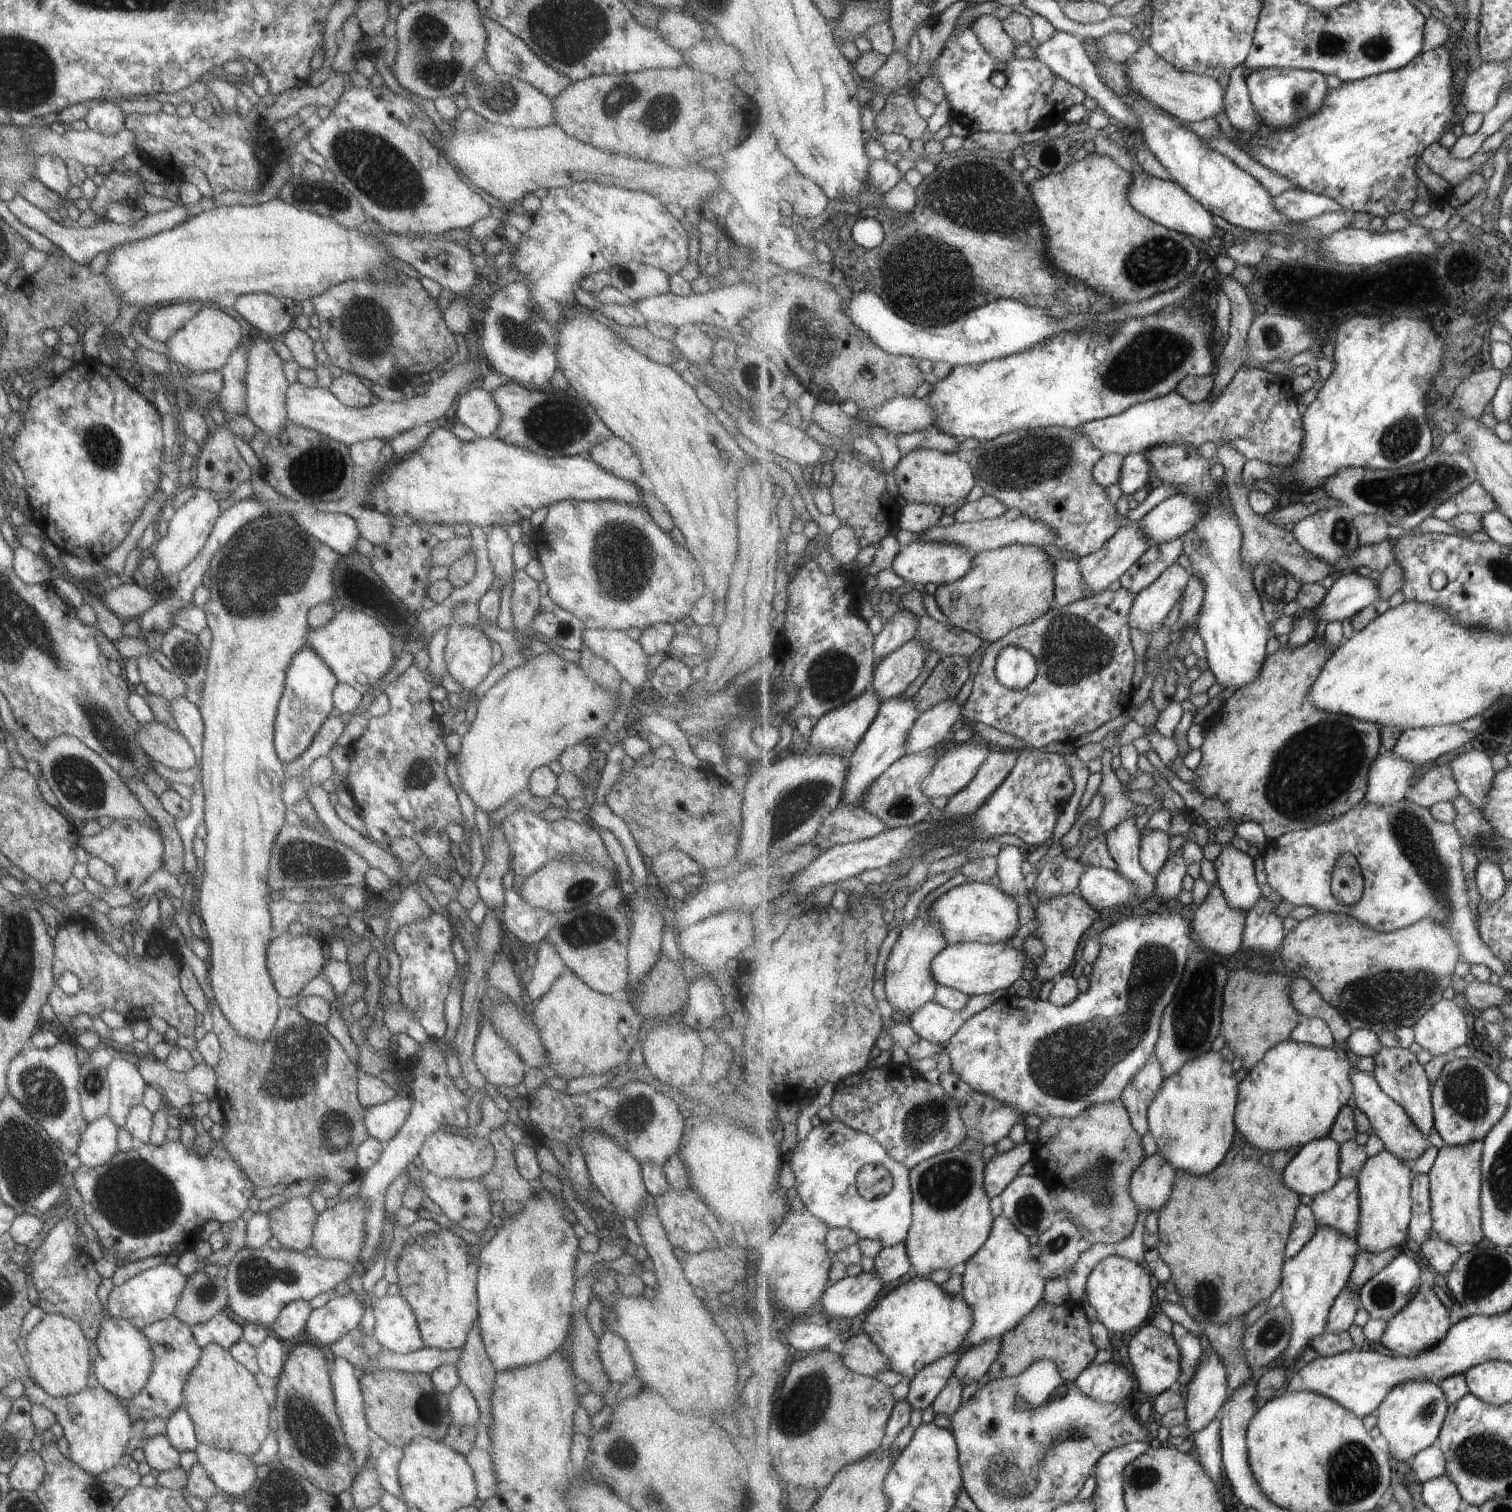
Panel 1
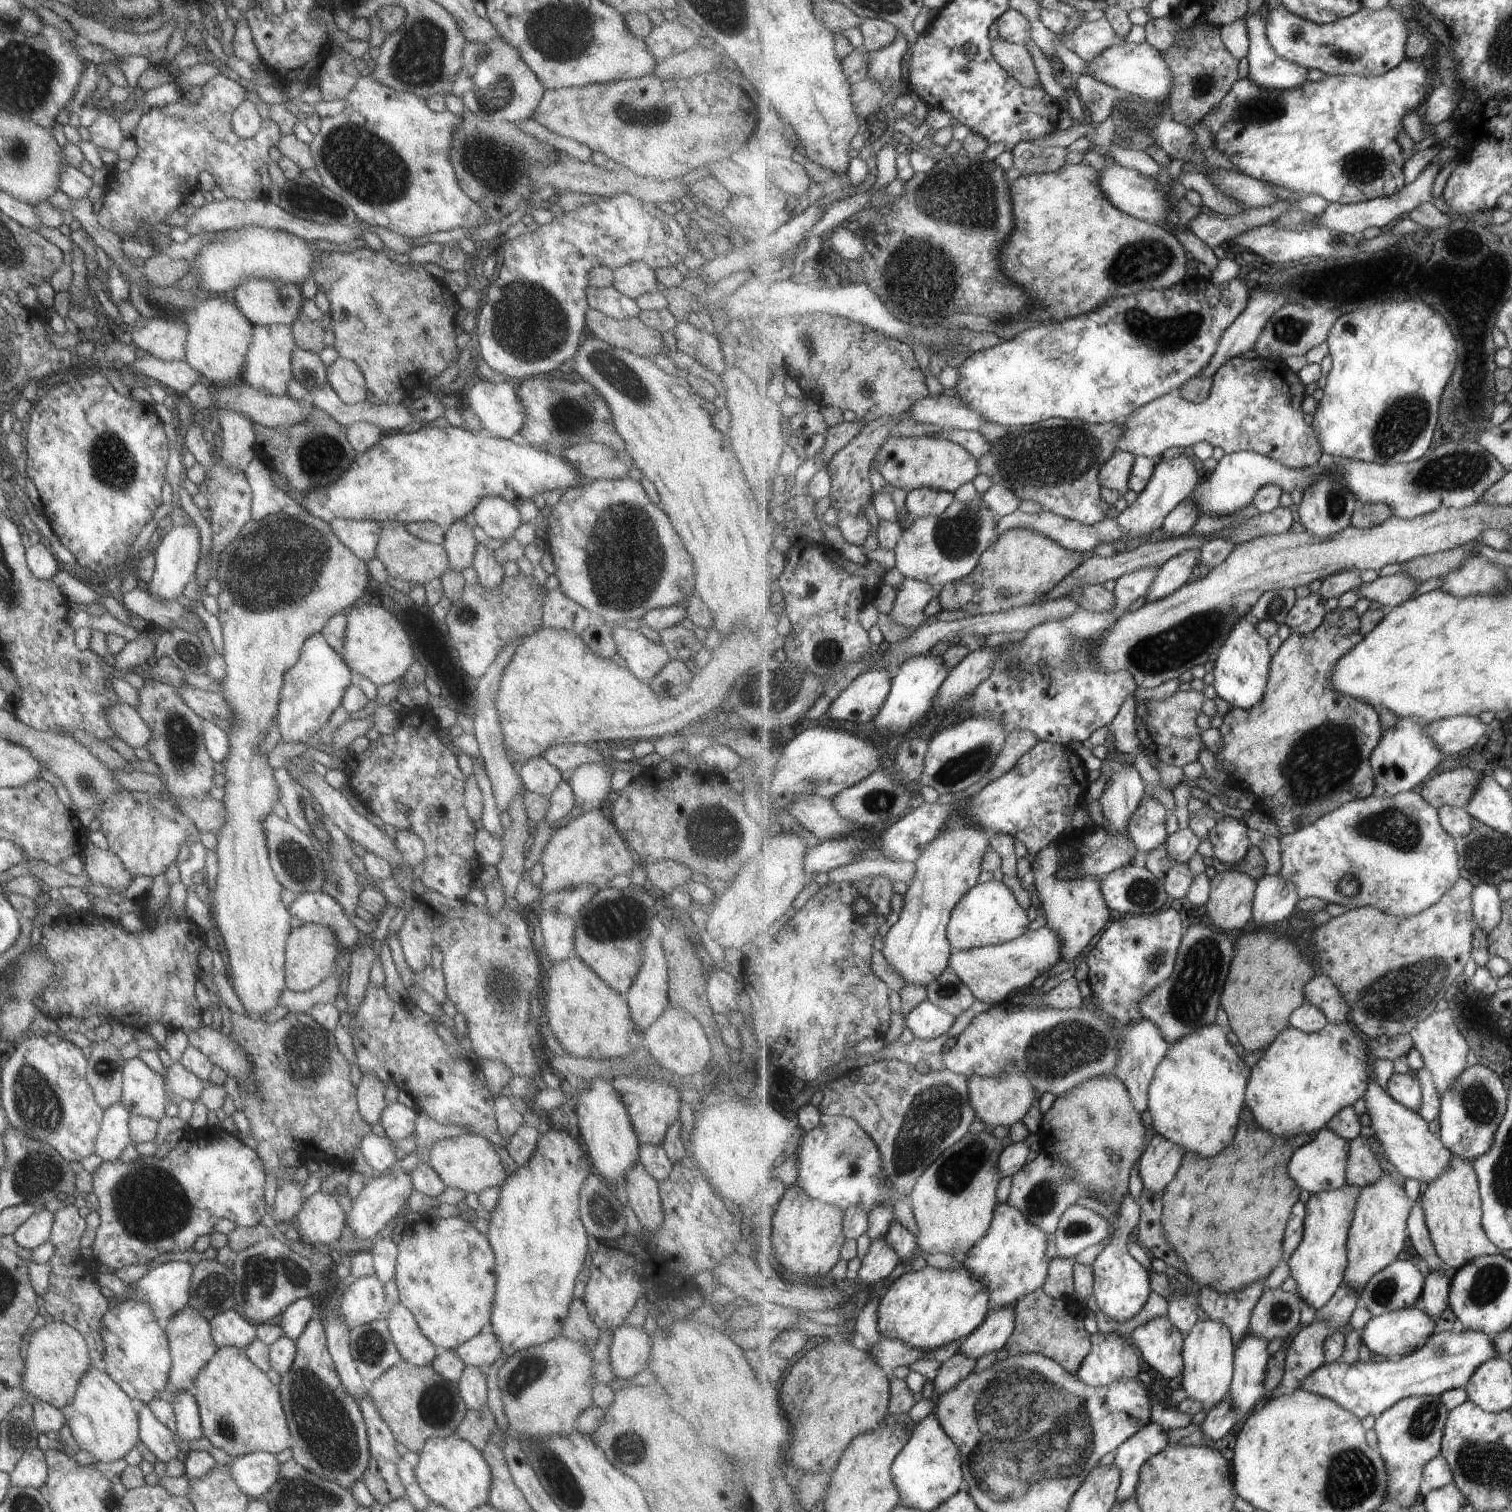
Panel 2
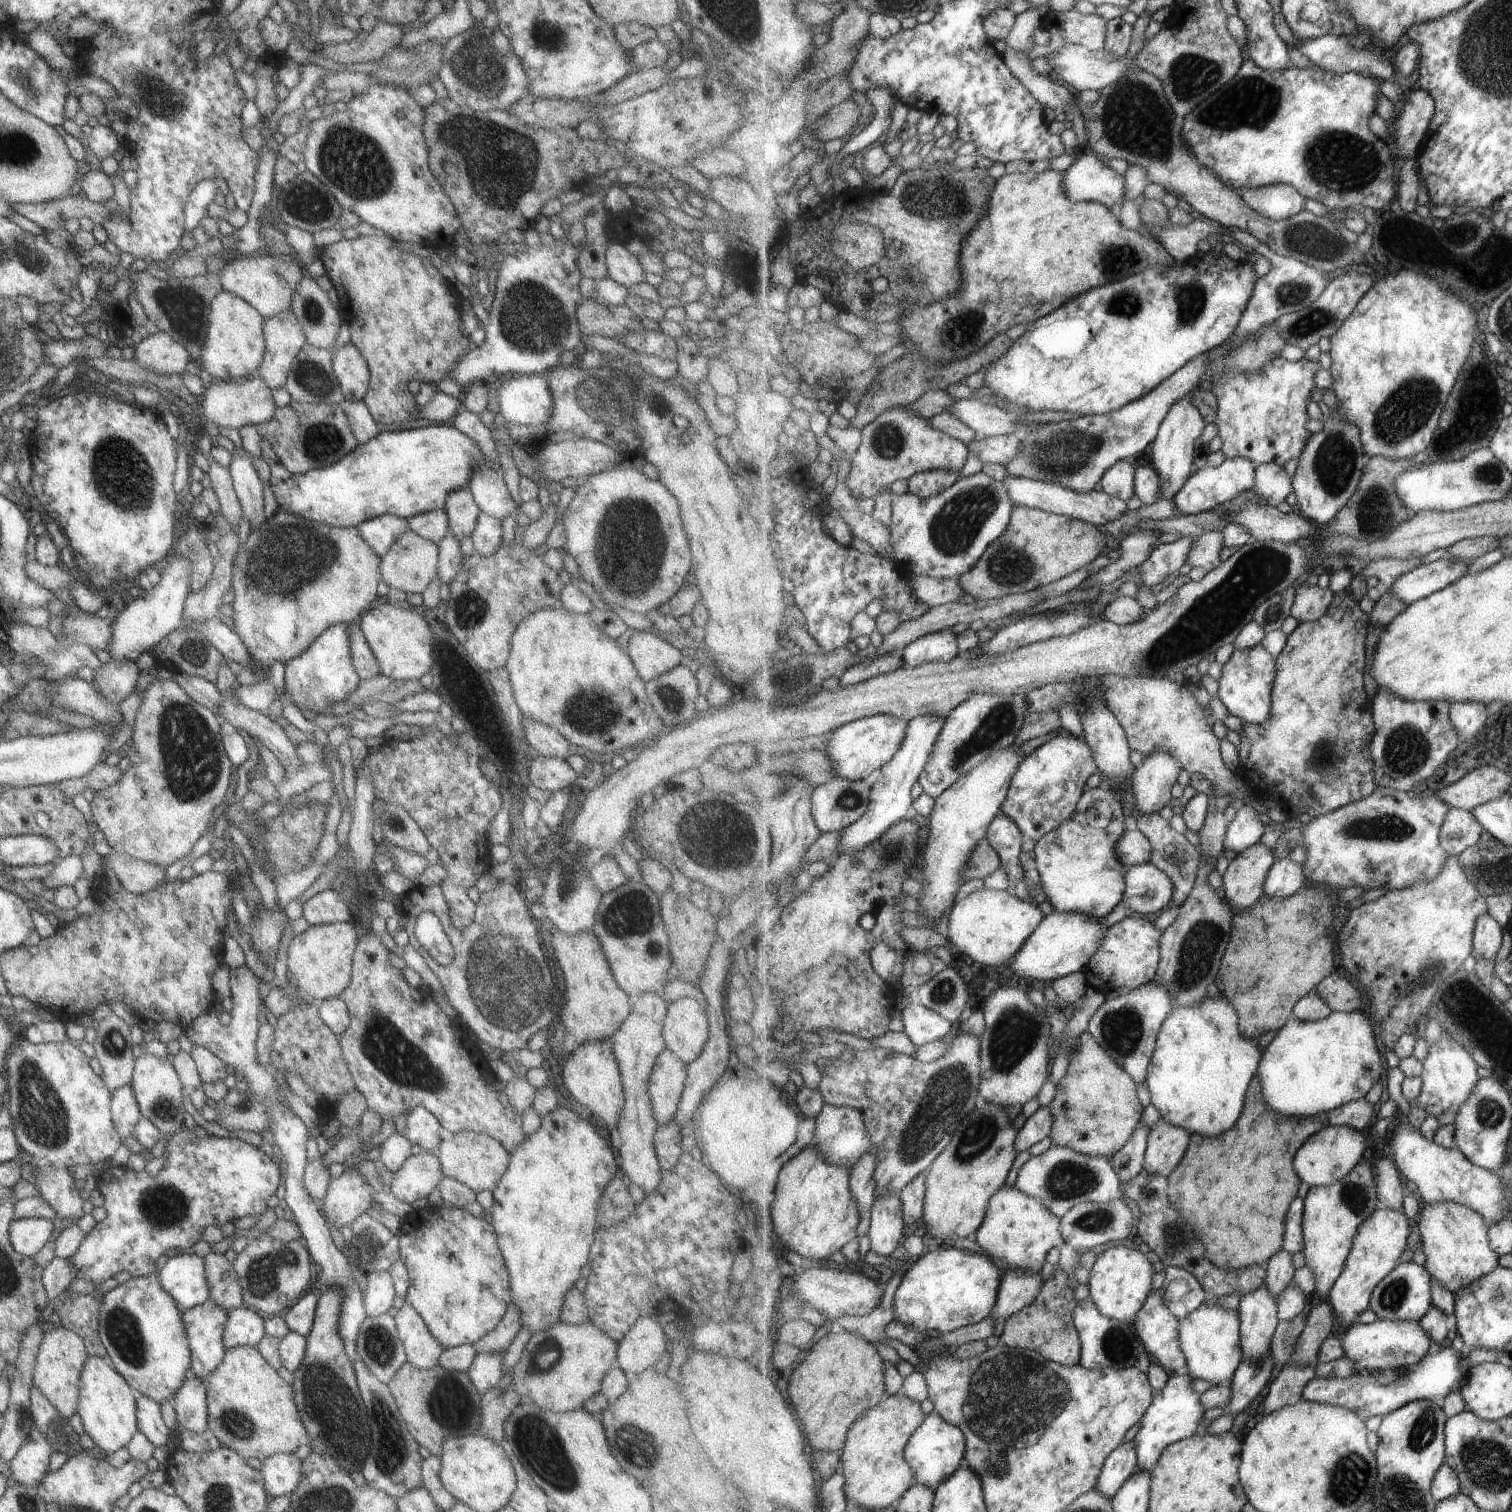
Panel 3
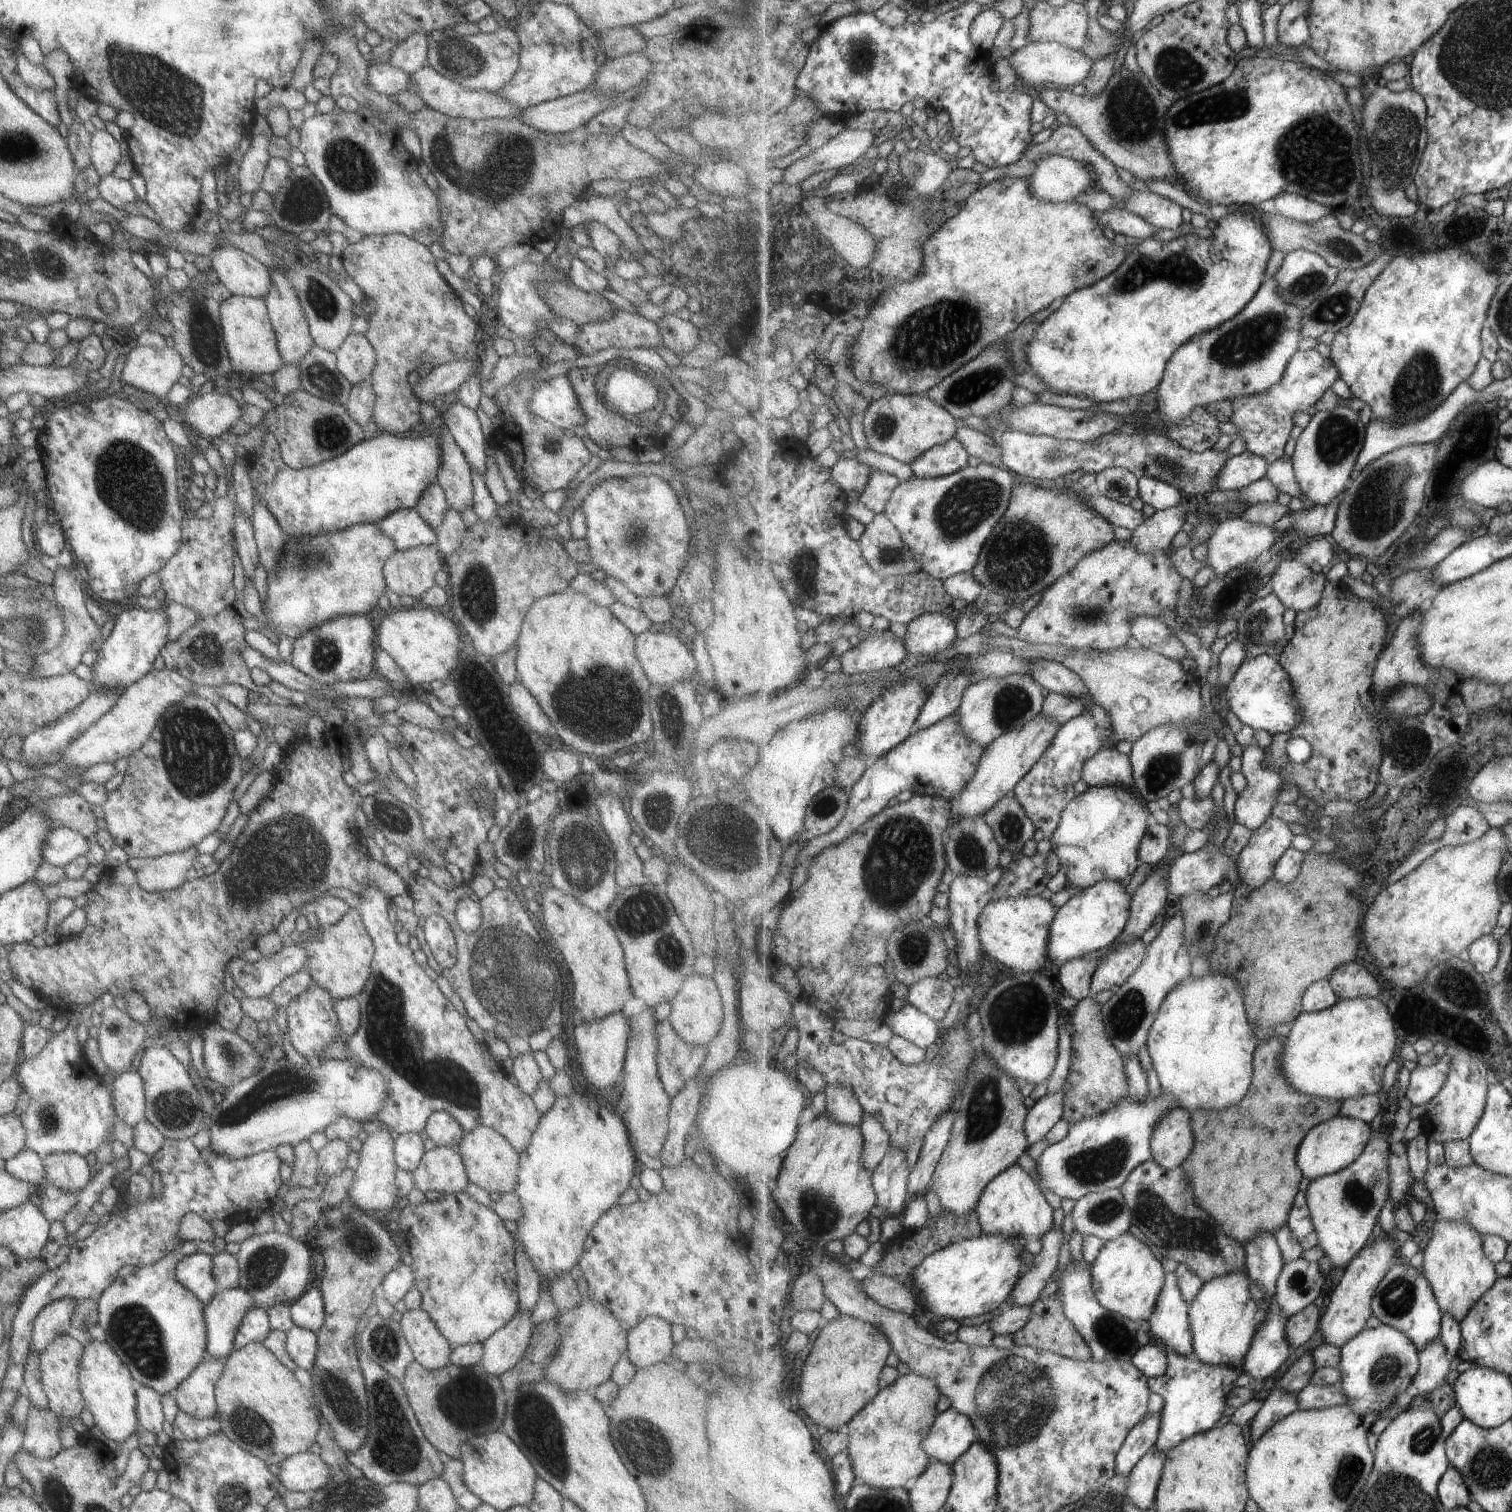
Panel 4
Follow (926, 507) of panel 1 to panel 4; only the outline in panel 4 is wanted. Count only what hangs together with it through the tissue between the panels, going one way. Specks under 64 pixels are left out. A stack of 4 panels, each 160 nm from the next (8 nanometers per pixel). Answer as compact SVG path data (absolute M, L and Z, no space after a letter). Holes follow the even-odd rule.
M957 436L945 444L931 448L911 462L912 477L943 478L967 468L969 452Z

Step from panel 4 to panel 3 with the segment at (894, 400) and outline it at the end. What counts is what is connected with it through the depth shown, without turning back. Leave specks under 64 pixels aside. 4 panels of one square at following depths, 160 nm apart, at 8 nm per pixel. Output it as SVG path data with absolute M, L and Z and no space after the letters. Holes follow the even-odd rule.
M893 407L881 413L861 430L861 443L852 456L852 469L846 476L848 489L855 498L876 498L895 480L906 481L928 470L961 469L970 448L959 439L934 427L930 417L912 413L907 407Z

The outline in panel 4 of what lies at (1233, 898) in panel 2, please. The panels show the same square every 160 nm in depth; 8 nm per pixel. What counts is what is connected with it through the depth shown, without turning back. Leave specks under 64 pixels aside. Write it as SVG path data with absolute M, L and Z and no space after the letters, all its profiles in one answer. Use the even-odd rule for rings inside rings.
M1267 818L1267 822L1255 830L1247 845L1237 858L1241 886L1251 886L1253 890L1263 888L1274 876L1277 862L1289 851L1295 834L1291 826L1281 818Z

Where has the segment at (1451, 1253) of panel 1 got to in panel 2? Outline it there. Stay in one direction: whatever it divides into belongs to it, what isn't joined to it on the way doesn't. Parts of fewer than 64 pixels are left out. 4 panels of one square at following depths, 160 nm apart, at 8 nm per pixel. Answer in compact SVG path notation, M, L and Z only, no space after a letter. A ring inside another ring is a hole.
M1446 1268L1445 1273L1430 1273L1427 1276L1426 1285L1424 1288L1424 1294L1420 1298L1420 1302L1416 1304L1416 1307L1418 1309L1421 1309L1422 1311L1425 1311L1428 1313L1430 1317L1433 1317L1436 1319L1447 1310L1447 1308L1450 1308L1449 1304L1449 1297L1450 1297L1450 1284L1451 1284L1451 1276L1449 1276L1452 1272L1447 1272L1448 1268Z

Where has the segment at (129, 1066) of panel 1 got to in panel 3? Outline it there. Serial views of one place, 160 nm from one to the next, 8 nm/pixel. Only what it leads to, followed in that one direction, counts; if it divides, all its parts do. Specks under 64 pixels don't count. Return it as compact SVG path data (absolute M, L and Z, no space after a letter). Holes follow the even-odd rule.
M144 1050L134 1060L129 1084L141 1116L149 1120L164 1136L169 1136L184 1128L185 1109L183 1109L183 1102L181 1101L183 1086L177 1078L173 1065L165 1058L153 1057L153 1055Z

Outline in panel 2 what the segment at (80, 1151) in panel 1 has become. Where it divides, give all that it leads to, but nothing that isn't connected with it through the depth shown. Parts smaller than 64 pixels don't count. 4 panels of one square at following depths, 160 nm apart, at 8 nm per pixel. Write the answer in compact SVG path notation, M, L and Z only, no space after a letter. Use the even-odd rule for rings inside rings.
M119 1102L104 1108L94 1140L93 1154L103 1161L114 1161L118 1158L121 1150L130 1141L127 1124L130 1116L130 1112Z

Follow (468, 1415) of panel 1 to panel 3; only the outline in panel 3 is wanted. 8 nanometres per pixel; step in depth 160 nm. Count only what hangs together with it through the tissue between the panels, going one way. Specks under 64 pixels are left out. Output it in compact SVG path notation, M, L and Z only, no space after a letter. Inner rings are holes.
M505 1350L498 1353L477 1353L467 1367L466 1375L479 1394L483 1394L501 1378L501 1359L504 1352Z

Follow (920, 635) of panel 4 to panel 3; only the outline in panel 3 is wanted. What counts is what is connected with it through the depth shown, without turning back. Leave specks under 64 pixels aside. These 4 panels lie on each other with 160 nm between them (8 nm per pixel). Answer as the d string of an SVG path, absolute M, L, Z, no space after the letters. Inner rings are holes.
M953 629L935 631L911 642L902 657L907 667L915 668L924 662L949 662L961 654L957 634Z

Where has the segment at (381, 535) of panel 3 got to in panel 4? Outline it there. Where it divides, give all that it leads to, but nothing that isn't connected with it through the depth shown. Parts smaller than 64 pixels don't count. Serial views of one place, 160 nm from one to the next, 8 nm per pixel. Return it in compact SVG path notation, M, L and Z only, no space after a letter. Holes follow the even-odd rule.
M414 508L397 510L382 520L375 522L381 534L385 534L395 550L412 548L418 545L434 545L436 532L431 532L429 524L425 524Z

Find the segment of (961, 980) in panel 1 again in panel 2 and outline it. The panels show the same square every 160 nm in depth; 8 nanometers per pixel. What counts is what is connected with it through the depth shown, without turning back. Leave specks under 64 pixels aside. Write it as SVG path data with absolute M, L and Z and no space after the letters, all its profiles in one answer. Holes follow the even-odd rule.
M1045 923L1036 930L999 946L977 947L964 951L952 949L950 967L971 989L980 1001L988 1005L1005 1004L1007 996L1023 986L1031 986L1036 980L1043 981L1047 972L1064 960L1062 936Z

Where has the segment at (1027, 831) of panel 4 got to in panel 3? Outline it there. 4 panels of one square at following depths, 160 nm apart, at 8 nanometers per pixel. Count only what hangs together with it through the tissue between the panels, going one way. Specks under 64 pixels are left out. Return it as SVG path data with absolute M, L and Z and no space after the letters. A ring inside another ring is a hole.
M1001 813L993 819L993 822L989 825L986 836L990 846L993 846L993 849L999 856L1001 866L1007 871L1012 884L1011 890L1014 884L1023 880L1023 871L1025 868L1021 866L1021 860L1019 860L1019 856L1021 856L1021 846L1023 846L1023 838L1024 832L1021 830L1021 827L1007 813Z

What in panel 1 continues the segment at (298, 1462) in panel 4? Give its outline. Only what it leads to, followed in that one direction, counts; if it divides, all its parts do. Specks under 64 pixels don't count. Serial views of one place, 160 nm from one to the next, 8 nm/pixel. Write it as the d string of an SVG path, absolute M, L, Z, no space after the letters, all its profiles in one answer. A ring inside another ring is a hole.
M198 1443L194 1448L205 1474L212 1480L217 1491L239 1499L256 1481L255 1464L244 1454L220 1451Z

